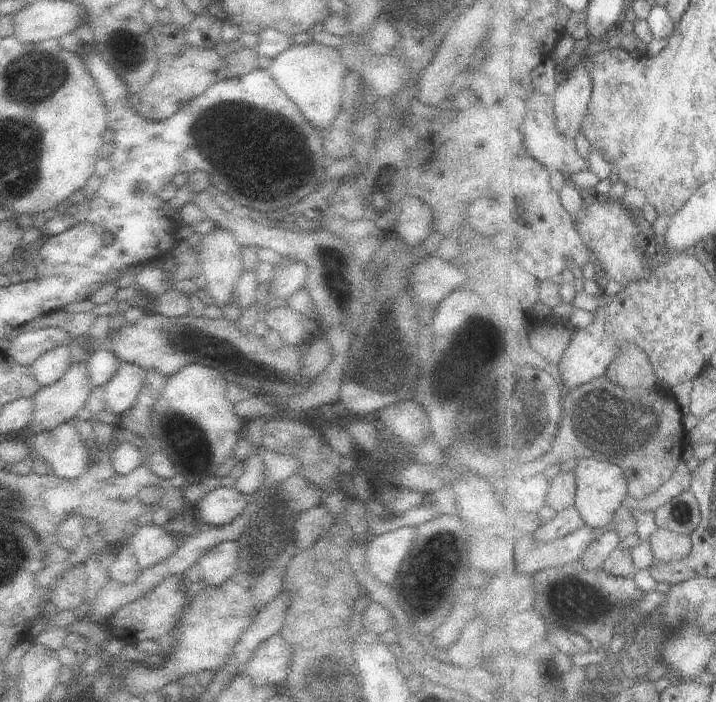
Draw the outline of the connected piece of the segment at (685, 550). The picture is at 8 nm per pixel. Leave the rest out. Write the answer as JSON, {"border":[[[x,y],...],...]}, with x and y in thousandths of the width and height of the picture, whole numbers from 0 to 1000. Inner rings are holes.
{"border":[[[920,752],[909,765],[912,795],[922,801],[939,802],[958,795],[968,781],[966,762],[947,761]]]}

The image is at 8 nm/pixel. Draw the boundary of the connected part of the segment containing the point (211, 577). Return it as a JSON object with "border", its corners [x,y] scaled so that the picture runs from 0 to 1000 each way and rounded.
{"border":[[[316,771],[289,783],[277,798],[281,826],[293,835],[313,832],[332,811],[335,778],[331,771]]]}

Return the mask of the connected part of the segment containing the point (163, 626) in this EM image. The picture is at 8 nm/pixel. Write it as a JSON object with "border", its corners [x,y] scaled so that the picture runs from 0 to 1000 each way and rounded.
{"border":[[[243,818],[229,823],[229,829],[223,829],[215,840],[209,840],[207,846],[182,860],[175,860],[152,879],[151,900],[156,907],[172,912],[176,919],[190,919],[207,909],[242,907],[264,862],[260,849],[263,832],[264,828],[258,826],[257,819]]]}

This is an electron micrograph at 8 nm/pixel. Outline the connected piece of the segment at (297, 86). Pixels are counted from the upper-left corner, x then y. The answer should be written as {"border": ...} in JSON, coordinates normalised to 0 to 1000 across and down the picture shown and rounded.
{"border":[[[433,58],[422,66],[405,66],[372,94],[394,131],[405,137],[405,142],[419,154],[419,160],[439,182],[450,187],[464,179],[478,154],[479,117],[489,101],[473,70]]]}

